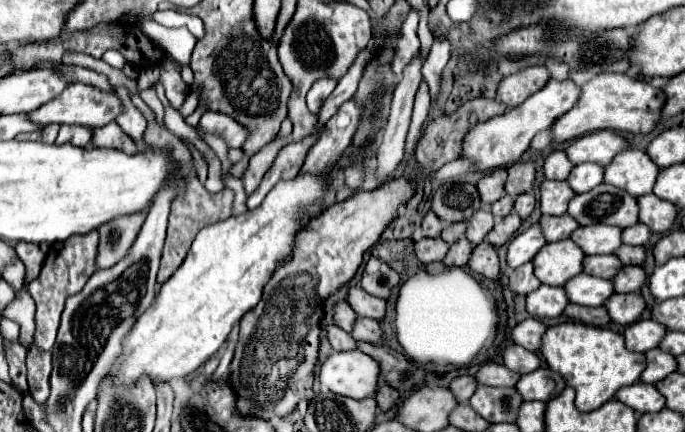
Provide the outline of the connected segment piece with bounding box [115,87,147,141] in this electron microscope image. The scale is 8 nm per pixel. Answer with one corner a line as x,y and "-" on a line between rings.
119,87
119,89
115,89
115,91
117,91
117,95
121,97
121,101
123,101
123,105
125,105
125,113
121,113
121,115
115,119
117,125
119,125
133,141
141,141
143,131
145,131
145,127
147,127
145,117
143,117
143,115
135,109
135,105
131,103
131,97
129,97
127,89

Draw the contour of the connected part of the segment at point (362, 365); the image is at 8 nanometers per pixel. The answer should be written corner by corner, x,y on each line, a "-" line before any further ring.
335,351
321,365
319,381
337,395
363,399
375,397
379,365
363,351

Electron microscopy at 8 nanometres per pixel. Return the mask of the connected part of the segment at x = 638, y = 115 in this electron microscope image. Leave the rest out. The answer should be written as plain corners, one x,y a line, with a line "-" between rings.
599,73
581,89
581,101
577,101
577,105
551,127
557,143
571,141
599,129
611,129
617,133
651,133
659,123
661,109
665,105
663,89
655,89
647,81
633,79
627,73

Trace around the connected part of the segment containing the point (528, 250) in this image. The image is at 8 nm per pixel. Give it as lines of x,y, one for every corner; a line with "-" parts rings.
539,225
529,227
527,231
519,233
507,247
507,265
511,269
517,269
519,265
531,261
537,251
543,247
543,233
539,229

